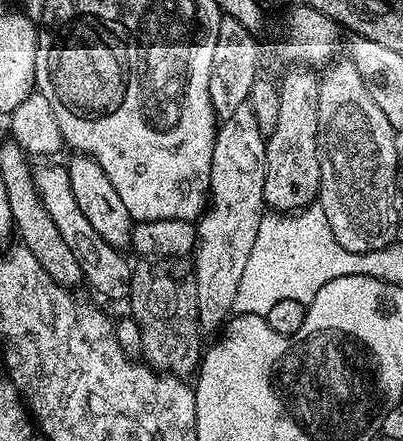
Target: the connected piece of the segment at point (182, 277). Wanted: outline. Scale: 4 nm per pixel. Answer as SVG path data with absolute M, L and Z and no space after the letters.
M143 258L131 269L130 315L134 316L141 330L142 359L160 374L187 378L198 369L204 351L204 337L199 327L199 307L192 265L183 258Z

